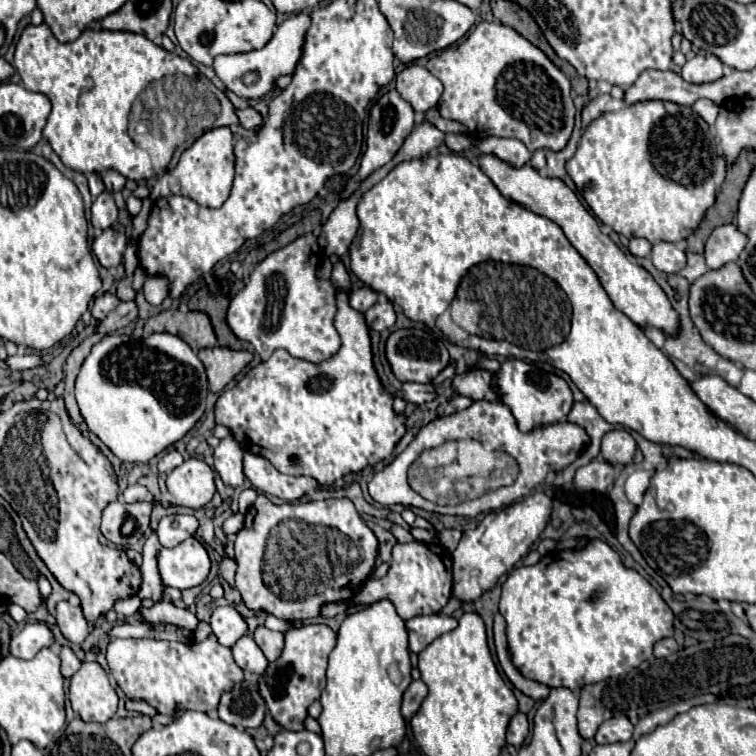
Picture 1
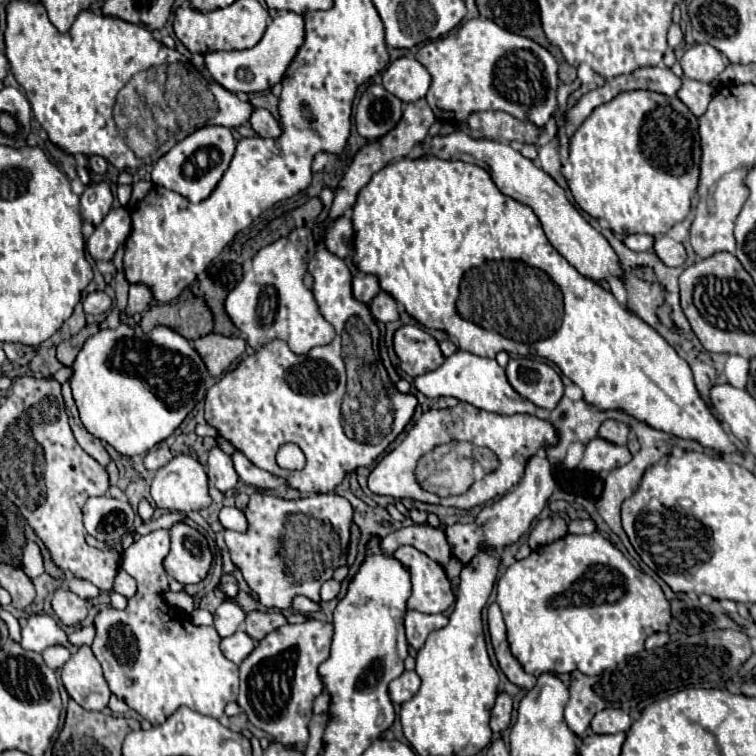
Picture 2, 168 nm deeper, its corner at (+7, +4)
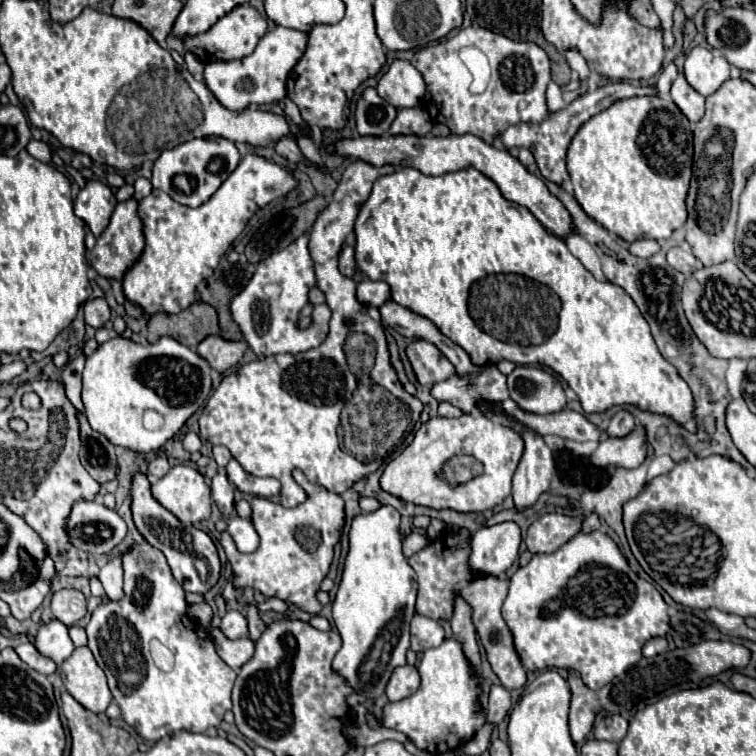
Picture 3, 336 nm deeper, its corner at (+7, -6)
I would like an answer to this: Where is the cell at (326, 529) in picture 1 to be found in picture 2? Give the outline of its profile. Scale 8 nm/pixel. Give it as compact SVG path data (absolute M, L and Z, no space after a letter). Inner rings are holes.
M253 493L245 517L247 531L225 531L225 539L231 561L265 607L287 611L297 595L319 601L321 585L333 579L337 567L347 565L353 507L345 497L327 493L289 501Z

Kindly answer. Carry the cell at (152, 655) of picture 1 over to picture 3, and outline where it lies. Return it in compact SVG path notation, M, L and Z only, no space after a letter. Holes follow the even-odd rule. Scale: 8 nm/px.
M149 543L135 545L131 553L123 555L123 571L125 571L123 599L103 601L91 613L91 619L85 627L89 637L87 647L93 651L99 667L107 675L109 689L113 693L113 699L121 707L123 721L129 727L133 727L145 741L159 741L177 731L205 733L209 727L219 727L225 711L231 709L231 689L235 681L235 671L217 655L209 633L205 633L201 625L197 625L187 617L189 603L185 599L185 591L173 579L165 555L159 549L151 547ZM151 639L163 641L163 645L167 645L173 651L175 665L169 673L163 673L161 669L155 667L149 653Z

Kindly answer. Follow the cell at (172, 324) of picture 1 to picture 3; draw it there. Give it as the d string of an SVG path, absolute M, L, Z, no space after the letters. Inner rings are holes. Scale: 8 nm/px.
M197 301L179 315L165 315L165 313L153 315L147 323L147 331L149 331L147 335L149 343L157 343L157 339L169 335L193 349L205 337L219 333L217 311L209 303Z

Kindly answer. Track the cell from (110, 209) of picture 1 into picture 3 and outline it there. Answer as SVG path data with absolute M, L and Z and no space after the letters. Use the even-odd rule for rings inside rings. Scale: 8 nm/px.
M87 181L75 199L75 215L87 223L95 237L109 225L111 213L117 205L111 189L101 181Z

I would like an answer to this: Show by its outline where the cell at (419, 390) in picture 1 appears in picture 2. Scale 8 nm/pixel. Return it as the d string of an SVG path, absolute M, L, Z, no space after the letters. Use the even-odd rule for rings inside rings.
M457 351L451 357L445 359L445 363L441 367L437 367L431 373L419 375L413 381L413 387L423 393L429 399L437 399L437 397L455 397L459 401L471 403L479 409L491 411L491 413L501 413L501 415L513 415L513 413L535 413L535 405L527 399L523 399L507 381L505 377L505 369L501 369L497 365L495 359L487 359L487 357L479 357L473 353L465 353L465 351Z

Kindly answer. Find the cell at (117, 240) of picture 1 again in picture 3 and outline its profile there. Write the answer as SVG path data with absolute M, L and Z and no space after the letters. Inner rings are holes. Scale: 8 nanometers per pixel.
M131 197L131 199L127 199L127 201L117 203L109 227L99 235L97 245L95 245L93 253L91 253L93 269L95 269L101 277L121 281L123 275L125 275L125 271L139 259L143 247L145 247L143 223L141 223L141 219L139 219L139 215L137 215L137 201Z

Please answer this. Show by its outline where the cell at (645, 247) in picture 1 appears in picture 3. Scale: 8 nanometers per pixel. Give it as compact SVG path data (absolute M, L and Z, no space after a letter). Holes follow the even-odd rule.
M639 239L629 245L629 251L637 257L651 257L659 251L659 243L655 239Z

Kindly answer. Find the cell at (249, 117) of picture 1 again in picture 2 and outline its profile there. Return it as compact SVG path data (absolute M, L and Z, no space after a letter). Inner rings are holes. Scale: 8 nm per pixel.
M253 109L249 123L254 131L261 137L277 139L281 135L277 119L267 109Z

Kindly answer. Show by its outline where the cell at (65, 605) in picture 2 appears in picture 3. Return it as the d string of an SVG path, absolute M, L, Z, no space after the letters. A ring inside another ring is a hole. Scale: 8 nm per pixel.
M77 589L55 591L53 593L53 599L51 599L51 611L67 627L77 625L79 619L87 613L85 595L81 591L77 591Z

